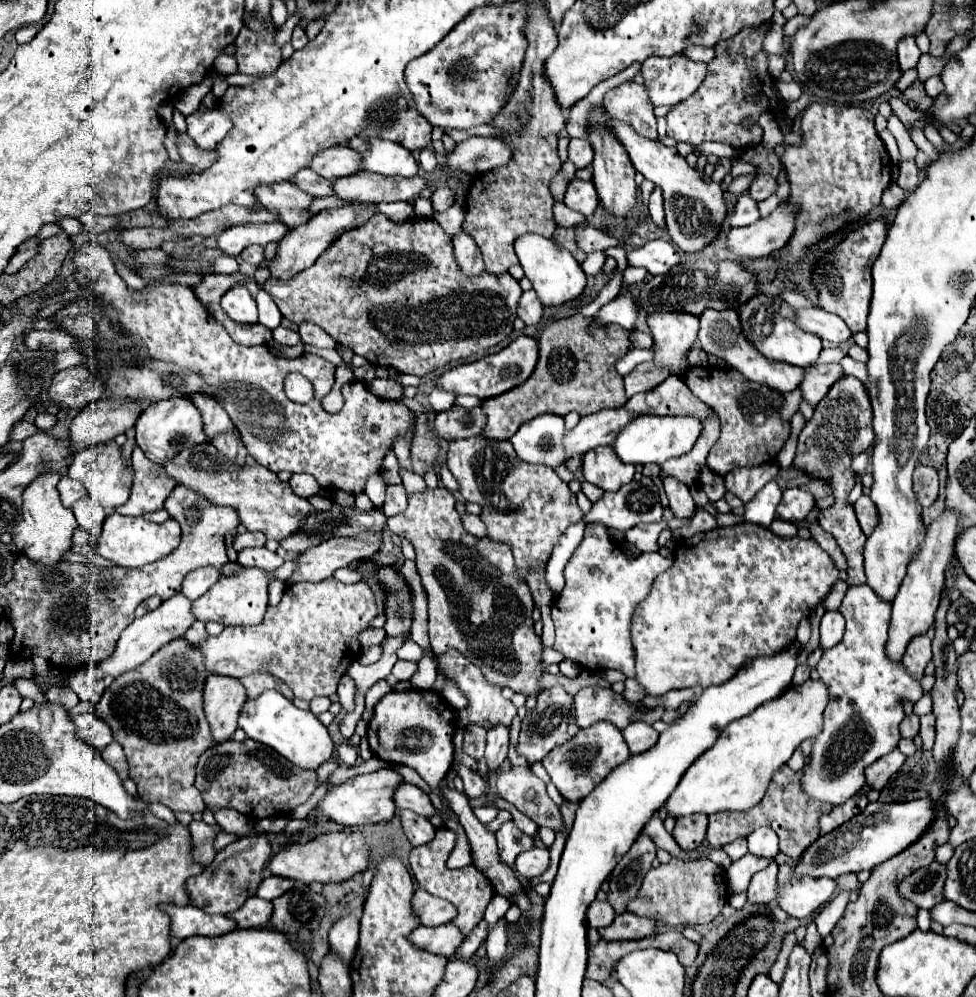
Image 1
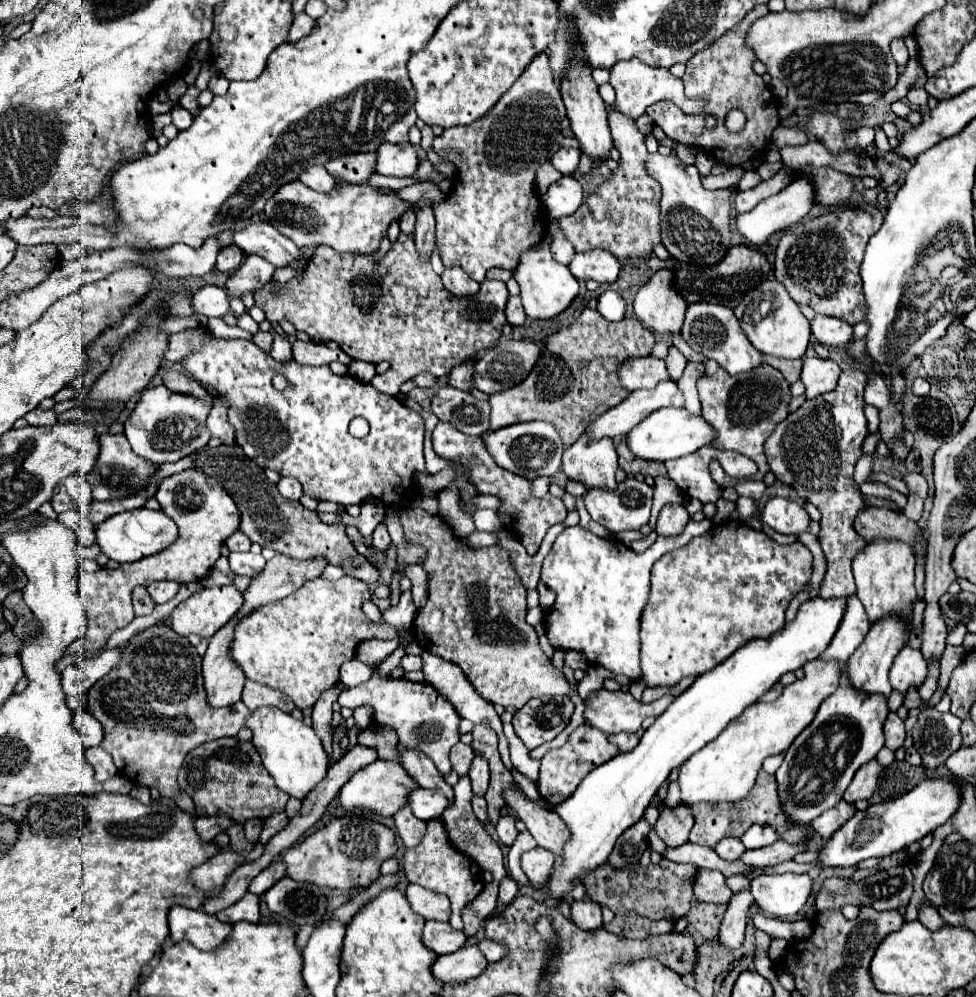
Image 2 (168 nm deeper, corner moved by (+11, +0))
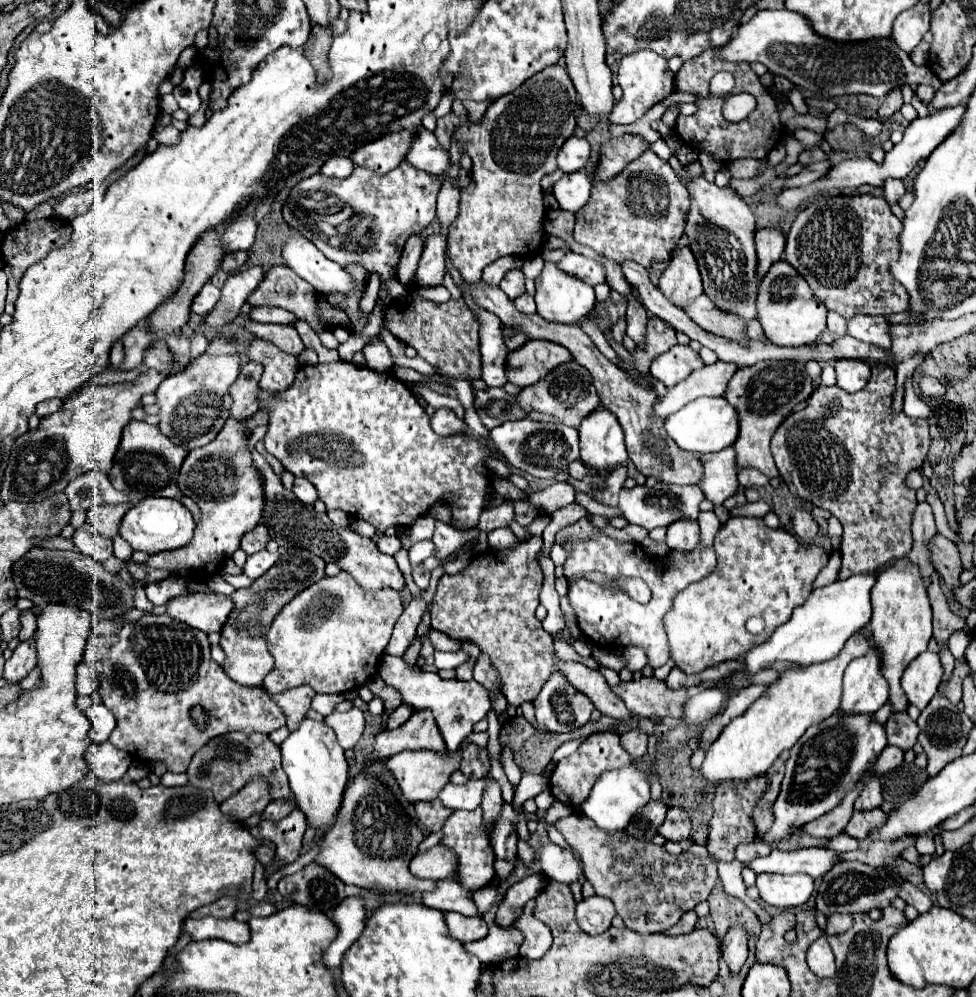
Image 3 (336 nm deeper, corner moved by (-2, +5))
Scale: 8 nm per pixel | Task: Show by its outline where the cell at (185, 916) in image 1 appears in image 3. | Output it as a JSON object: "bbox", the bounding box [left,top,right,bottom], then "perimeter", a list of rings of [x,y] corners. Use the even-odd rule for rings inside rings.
{"bbox":[184,918,250,944],"perimeter":[[[188,918],[184,924],[184,930],[194,938],[194,940],[208,940],[208,938],[218,938],[226,940],[232,944],[246,944],[250,940],[250,928],[246,922],[238,922],[234,918],[202,918],[202,920],[192,920]]]}

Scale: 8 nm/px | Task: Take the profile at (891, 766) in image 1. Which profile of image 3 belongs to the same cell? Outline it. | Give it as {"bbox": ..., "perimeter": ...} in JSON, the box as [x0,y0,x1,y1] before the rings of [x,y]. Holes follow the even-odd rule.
{"bbox":[854,778,882,810],"perimeter":[[[870,778],[860,798],[854,802],[854,810],[874,810],[882,804],[882,788],[878,778]]]}

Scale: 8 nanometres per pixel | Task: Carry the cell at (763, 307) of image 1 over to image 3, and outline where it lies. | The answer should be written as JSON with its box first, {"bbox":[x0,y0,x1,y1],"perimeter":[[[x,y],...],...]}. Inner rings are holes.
{"bbox":[758,260,826,346],"perimeter":[[[786,260],[772,264],[760,282],[758,292],[758,320],[764,334],[778,346],[804,346],[812,344],[826,330],[826,306],[812,294],[806,280]]]}

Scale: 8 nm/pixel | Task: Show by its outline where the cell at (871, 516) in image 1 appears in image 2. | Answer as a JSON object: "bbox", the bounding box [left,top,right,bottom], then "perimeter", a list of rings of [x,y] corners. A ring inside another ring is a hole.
{"bbox":[855,507,921,545],"perimeter":[[[865,507],[859,511],[855,517],[855,531],[865,541],[871,541],[875,537],[895,537],[911,545],[915,545],[917,533],[921,533],[917,523],[907,519],[903,513],[881,507]]]}

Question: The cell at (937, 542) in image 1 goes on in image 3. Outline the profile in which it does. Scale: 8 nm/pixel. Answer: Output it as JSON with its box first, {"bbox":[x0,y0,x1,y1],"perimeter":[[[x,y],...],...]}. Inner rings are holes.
{"bbox":[838,646,888,714],"perimeter":[[[872,646],[864,658],[856,658],[844,672],[844,694],[838,712],[874,714],[888,700],[888,682],[880,674],[880,652]]]}

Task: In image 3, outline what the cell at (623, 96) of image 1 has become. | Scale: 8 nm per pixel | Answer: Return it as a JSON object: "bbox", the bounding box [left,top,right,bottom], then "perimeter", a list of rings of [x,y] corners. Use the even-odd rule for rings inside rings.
{"bbox":[574,150,690,268],"perimeter":[[[648,150],[630,162],[614,180],[592,186],[588,204],[576,212],[574,240],[614,262],[632,260],[650,268],[652,260],[664,262],[670,258],[670,252],[684,234],[688,208],[690,196],[682,180],[668,162]]]}

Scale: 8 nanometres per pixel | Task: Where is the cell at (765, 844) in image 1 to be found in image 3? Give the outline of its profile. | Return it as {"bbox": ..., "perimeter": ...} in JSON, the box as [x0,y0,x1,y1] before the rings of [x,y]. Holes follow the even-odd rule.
{"bbox":[764,714,884,844],"perimeter":[[[834,714],[824,722],[810,726],[790,750],[790,758],[786,762],[786,776],[782,780],[782,790],[774,806],[774,824],[770,832],[764,834],[764,842],[770,844],[772,840],[786,836],[790,828],[804,826],[810,820],[816,820],[818,816],[836,808],[846,796],[846,792],[850,792],[856,786],[860,776],[872,768],[884,746],[884,726],[874,722],[870,714]]]}

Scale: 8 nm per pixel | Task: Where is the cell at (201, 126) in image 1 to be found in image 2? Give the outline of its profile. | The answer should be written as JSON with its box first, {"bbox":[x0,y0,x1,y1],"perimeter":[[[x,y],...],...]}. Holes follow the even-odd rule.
{"bbox":[173,107,193,129],"perimeter":[[[183,107],[173,109],[173,125],[177,125],[179,129],[187,129],[191,123],[193,123],[193,115],[187,109]]]}

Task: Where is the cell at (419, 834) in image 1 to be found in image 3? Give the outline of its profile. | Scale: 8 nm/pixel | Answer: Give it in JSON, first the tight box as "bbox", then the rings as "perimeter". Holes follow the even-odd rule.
{"bbox":[416,798,452,832],"perimeter":[[[438,798],[432,802],[416,802],[416,816],[426,832],[440,830],[450,814],[452,814],[452,810],[442,806],[442,802]]]}

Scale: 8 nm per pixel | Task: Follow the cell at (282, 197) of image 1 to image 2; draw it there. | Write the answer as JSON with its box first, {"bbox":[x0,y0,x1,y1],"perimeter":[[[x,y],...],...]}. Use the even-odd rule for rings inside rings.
{"bbox":[267,181,409,253],"perimeter":[[[291,181],[279,189],[277,209],[273,209],[273,217],[267,221],[297,247],[331,245],[337,251],[373,253],[379,249],[381,235],[387,231],[389,223],[399,219],[407,207],[409,205],[397,195],[381,195],[379,189],[369,185],[337,185],[331,193],[317,193],[307,189],[301,181]]]}

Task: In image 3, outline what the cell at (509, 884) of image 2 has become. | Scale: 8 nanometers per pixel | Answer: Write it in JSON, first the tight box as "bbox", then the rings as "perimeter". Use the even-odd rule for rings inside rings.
{"bbox":[492,804,518,860],"perimeter":[[[504,804],[502,816],[494,824],[494,830],[492,830],[492,846],[494,846],[496,858],[512,860],[516,856],[516,842],[518,842],[516,824],[518,824],[518,818],[516,818],[512,806]]]}

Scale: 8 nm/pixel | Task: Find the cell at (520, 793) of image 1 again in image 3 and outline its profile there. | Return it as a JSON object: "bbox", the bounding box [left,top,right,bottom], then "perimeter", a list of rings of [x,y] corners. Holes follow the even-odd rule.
{"bbox":[556,814,718,936],"perimeter":[[[584,814],[560,818],[556,828],[564,834],[568,846],[572,846],[572,850],[584,862],[584,876],[592,882],[596,894],[610,898],[626,928],[640,932],[642,936],[672,928],[684,912],[704,902],[718,882],[716,862],[710,858],[690,852],[668,854],[664,846],[640,842],[628,836],[626,830],[608,834]]]}

